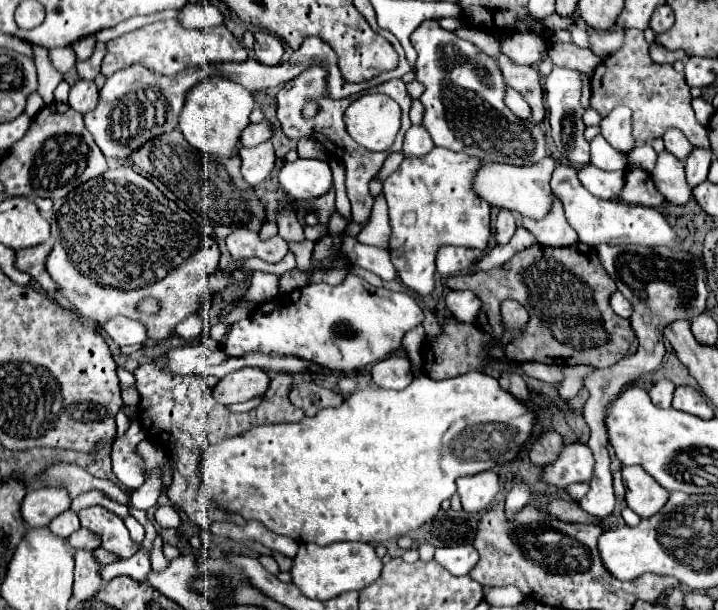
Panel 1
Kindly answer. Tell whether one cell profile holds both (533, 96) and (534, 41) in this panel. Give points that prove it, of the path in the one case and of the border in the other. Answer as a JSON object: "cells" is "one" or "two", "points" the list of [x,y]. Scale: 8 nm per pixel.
{"cells":"two","points":[[501,54],[507,55],[514,63],[517,63],[518,65],[536,67]]}

